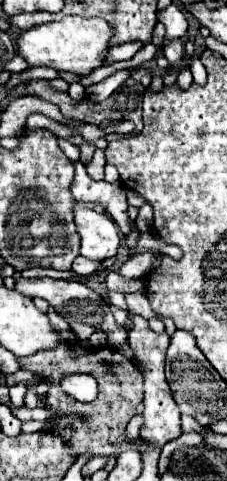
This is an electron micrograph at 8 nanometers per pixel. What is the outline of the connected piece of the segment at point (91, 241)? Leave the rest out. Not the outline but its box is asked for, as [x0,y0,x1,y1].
[72,201,118,261]

